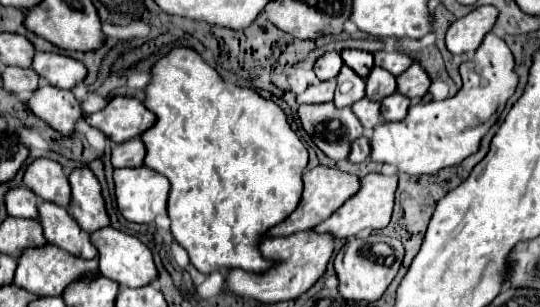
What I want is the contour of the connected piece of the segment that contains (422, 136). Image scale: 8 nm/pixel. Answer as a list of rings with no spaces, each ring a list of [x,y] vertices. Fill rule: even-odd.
[[[489,31],[487,37],[483,39],[483,43],[477,47],[473,59],[465,61],[459,67],[459,73],[461,73],[461,79],[463,79],[463,87],[459,89],[459,93],[455,97],[447,97],[443,101],[425,101],[425,103],[411,105],[409,113],[403,121],[377,125],[373,129],[373,135],[371,135],[371,155],[369,155],[369,159],[377,161],[377,163],[393,165],[401,173],[433,175],[439,169],[449,167],[449,165],[457,165],[465,157],[475,153],[477,147],[479,147],[479,141],[489,131],[489,127],[497,121],[495,117],[503,111],[507,99],[513,95],[513,91],[517,87],[517,73],[513,71],[513,55],[511,55],[509,47],[505,45],[505,41],[501,37],[497,37],[493,31]]]

